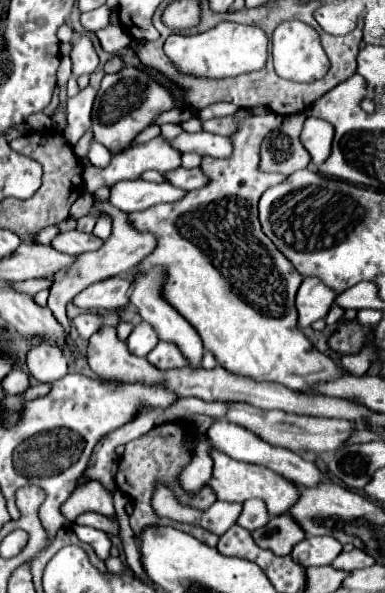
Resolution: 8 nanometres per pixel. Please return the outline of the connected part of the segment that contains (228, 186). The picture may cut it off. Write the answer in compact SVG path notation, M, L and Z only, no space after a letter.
M273 112L265 116L247 116L245 122L241 122L241 126L229 136L233 142L231 158L203 156L201 170L207 176L207 184L203 188L187 192L177 202L157 204L141 212L127 214L135 230L149 232L157 238L155 250L145 256L133 268L133 272L129 272L129 276L135 278L137 274L149 272L153 268L163 268L165 282L161 288L161 296L197 330L205 350L213 352L223 368L233 370L233 374L249 374L257 380L273 380L289 386L291 390L309 392L311 382L327 382L329 378L337 378L337 374L341 374L343 370L329 356L315 350L297 328L295 294L303 278L263 234L257 218L257 202L261 194L285 180L285 176L281 174L261 174L261 170L257 170L263 138L269 132L277 130L283 120L283 116Z

